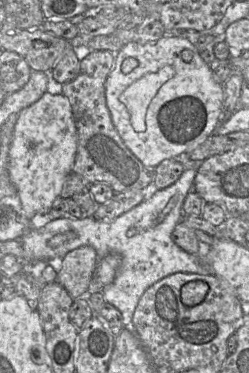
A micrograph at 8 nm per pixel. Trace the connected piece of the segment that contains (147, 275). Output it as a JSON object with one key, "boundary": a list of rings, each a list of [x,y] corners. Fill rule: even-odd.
{"boundary":[[[197,169],[184,170],[170,186],[152,190],[140,204],[111,221],[99,221],[93,216],[82,219],[60,217],[43,226],[32,227],[20,238],[24,249],[21,261],[45,260],[58,262],[69,251],[81,246],[91,246],[97,254],[97,263],[108,254],[118,254],[121,264],[114,281],[101,289],[106,303],[117,308],[122,315],[123,328],[132,328],[132,319],[143,293],[159,280],[174,273],[211,274],[199,255],[188,254],[172,240],[175,226],[184,216],[183,202],[194,188]],[[73,231],[76,238],[57,247],[50,247],[48,241],[56,234]]]}

